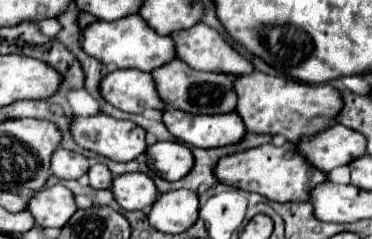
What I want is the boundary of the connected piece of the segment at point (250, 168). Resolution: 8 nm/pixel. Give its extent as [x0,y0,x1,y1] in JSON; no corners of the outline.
[213,142,325,202]

